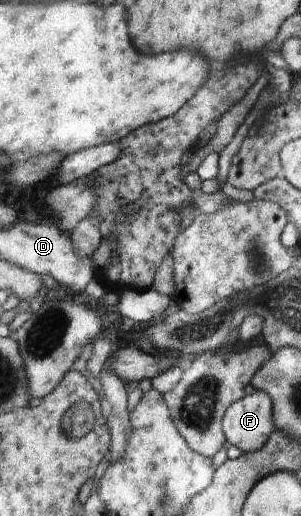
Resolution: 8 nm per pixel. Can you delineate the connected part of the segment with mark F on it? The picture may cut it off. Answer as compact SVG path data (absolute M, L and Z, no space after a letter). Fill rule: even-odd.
M256 390L251 395L245 395L239 401L228 407L223 417L223 432L228 436L230 445L239 447L243 453L256 452L274 433L273 429L274 403L268 392Z

